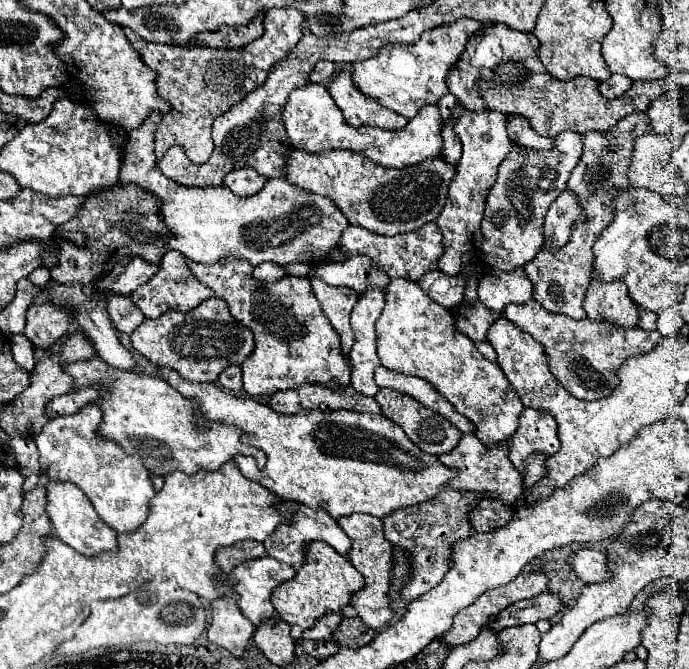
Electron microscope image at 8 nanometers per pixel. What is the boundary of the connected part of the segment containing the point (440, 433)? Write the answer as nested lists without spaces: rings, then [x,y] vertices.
[[[381,388],[379,394],[375,396],[375,400],[379,402],[381,412],[383,412],[385,416],[389,416],[395,424],[399,424],[399,426],[405,430],[407,438],[409,438],[411,442],[415,442],[417,446],[421,446],[421,450],[427,452],[427,454],[439,456],[439,454],[451,452],[451,450],[459,444],[459,440],[461,440],[461,436],[463,436],[463,434],[461,434],[449,420],[445,420],[441,414],[435,414],[433,410],[421,406],[417,400],[413,400],[413,398],[405,396],[405,394],[399,394],[399,392],[389,390],[389,388]]]

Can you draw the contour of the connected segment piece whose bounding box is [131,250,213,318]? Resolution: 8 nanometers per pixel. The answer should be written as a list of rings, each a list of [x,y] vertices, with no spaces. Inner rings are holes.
[[[165,252],[163,256],[163,262],[161,262],[161,270],[143,286],[139,286],[131,298],[133,302],[141,308],[141,312],[147,316],[147,318],[159,318],[163,312],[167,310],[179,310],[179,312],[189,312],[193,310],[195,306],[199,306],[205,298],[211,298],[213,292],[203,286],[189,270],[187,266],[187,258],[181,254],[181,252]]]

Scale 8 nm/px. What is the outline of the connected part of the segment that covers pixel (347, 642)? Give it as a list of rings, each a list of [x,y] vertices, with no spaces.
[[[343,618],[333,634],[333,640],[343,648],[361,648],[375,638],[375,630],[367,628],[359,618]]]

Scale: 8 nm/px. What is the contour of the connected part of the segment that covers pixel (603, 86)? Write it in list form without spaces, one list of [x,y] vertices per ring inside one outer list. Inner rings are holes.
[[[611,74],[609,80],[601,82],[599,84],[599,92],[605,96],[605,98],[617,98],[621,94],[625,94],[631,86],[631,80],[625,78],[623,74]]]

